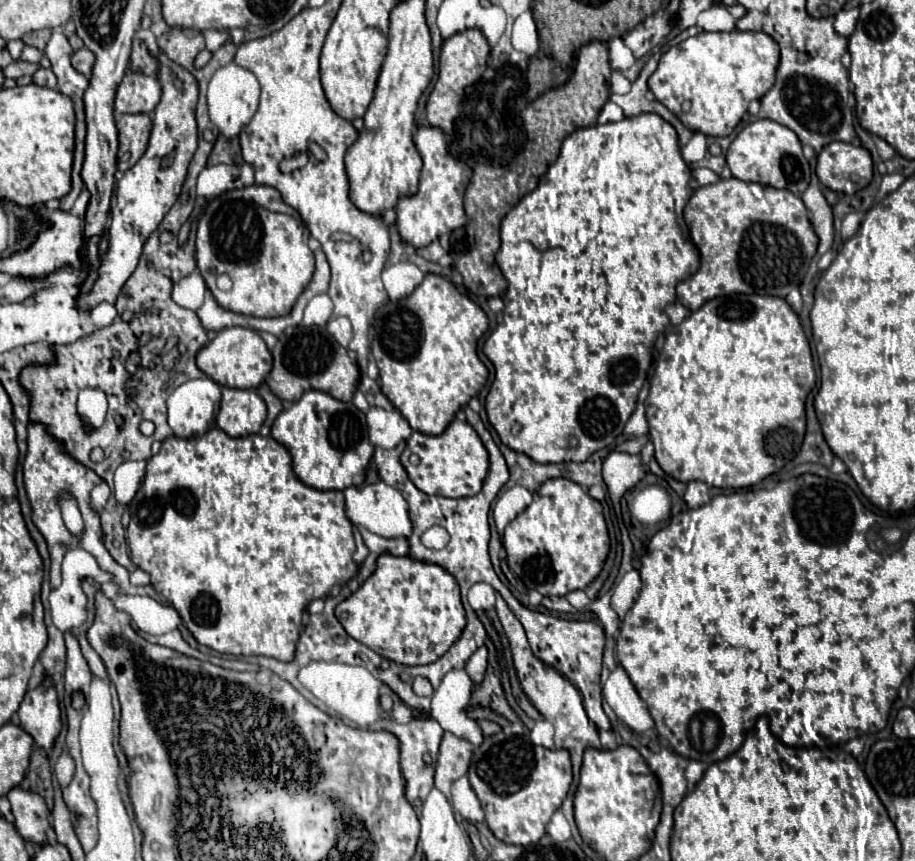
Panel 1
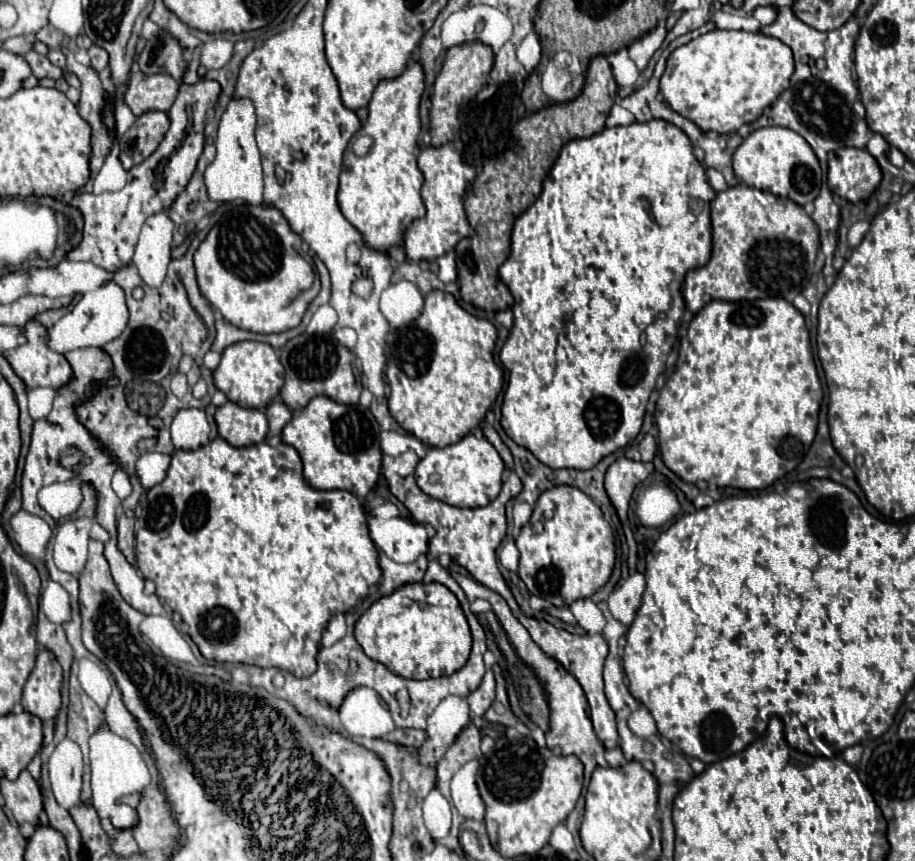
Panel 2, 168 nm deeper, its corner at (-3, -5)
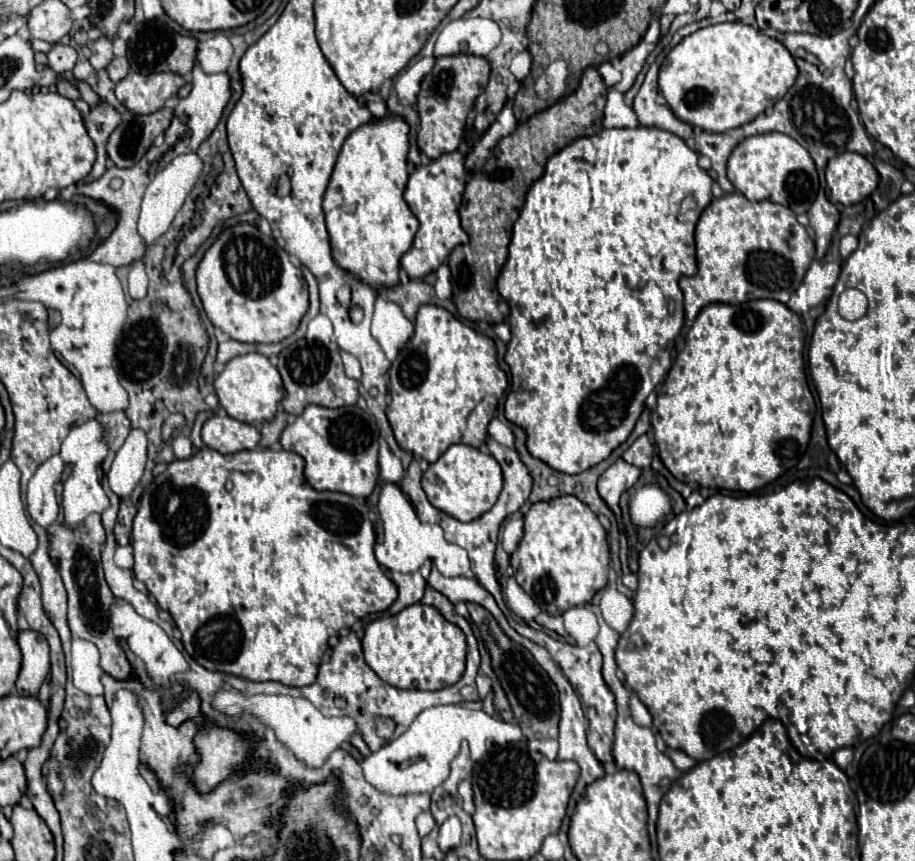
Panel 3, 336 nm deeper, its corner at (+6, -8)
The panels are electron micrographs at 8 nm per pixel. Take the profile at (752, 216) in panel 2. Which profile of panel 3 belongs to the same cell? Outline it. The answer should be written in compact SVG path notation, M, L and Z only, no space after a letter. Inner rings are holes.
M731 193L711 201L699 217L695 245L699 271L679 281L685 319L689 323L709 303L739 305L753 299L787 303L815 257L815 243L789 207L773 201L751 203L743 193Z

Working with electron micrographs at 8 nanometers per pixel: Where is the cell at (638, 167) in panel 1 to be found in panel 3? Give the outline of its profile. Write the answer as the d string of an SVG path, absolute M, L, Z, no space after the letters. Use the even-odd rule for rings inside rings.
M659 127L603 129L597 135L581 137L549 159L543 177L531 185L525 205L519 213L519 219L513 225L509 259L497 279L497 289L511 307L511 315L509 315L511 343L507 345L507 355L505 355L505 361L511 367L511 393L507 395L505 401L505 417L509 417L511 423L527 431L529 437L527 445L533 457L545 461L547 465L551 465L561 473L577 475L585 469L591 469L599 461L607 459L611 451L629 437L635 421L639 419L645 407L645 399L663 381L663 377L671 367L673 349L667 347L673 345L673 339L679 335L683 325L683 293L679 289L679 279L683 275L697 273L695 225L701 211L713 199L711 193L713 179L705 169L699 167L697 157L699 157L697 151L689 149L679 135ZM685 197L695 199L695 209L681 209Z

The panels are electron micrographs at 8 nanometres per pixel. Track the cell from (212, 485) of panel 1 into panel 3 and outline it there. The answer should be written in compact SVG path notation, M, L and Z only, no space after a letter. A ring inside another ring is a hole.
M203 447L199 449L193 457L189 459L175 459L173 463L167 465L167 469L157 475L143 491L141 499L139 499L139 505L137 505L137 515L135 515L135 521L133 521L133 535L131 535L131 545L133 545L133 551L135 551L135 565L133 565L133 575L135 579L139 579L141 583L147 585L149 593L155 597L157 605L165 611L169 611L175 619L175 625L177 629L181 631L181 641L183 641L183 647L185 651L205 669L209 671L221 671L221 673L229 673L229 675L237 675L237 677L243 677L243 679L249 679L249 681L277 681L277 683L283 683L283 685L291 685L291 687L303 687L303 685L311 685L315 679L317 679L317 671L319 671L319 665L321 665L321 657L323 653L327 651L329 647L329 639L331 637L339 637L339 631L341 629L351 629L359 619L363 619L365 615L369 613L383 613L391 607L391 603L397 599L397 585L385 575L385 571L381 569L381 565L377 563L375 559L375 553L373 553L373 545L375 545L375 525L371 521L371 515L369 515L369 507L361 501L357 501L355 497L351 495L345 495L345 493L333 493L333 491L325 491L325 493L319 493L315 491L311 485L307 487L305 483L305 475L303 475L303 469L305 469L305 461L301 455L297 453L291 453L291 451L271 451L271 449L255 449L255 451L239 451L239 453L231 453L231 455L221 455L219 451L211 449L211 447ZM227 481L233 483L231 489L227 489Z

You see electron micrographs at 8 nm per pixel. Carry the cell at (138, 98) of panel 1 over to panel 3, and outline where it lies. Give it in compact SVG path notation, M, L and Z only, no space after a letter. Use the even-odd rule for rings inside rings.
M129 73L123 81L117 83L117 99L135 115L153 113L163 107L165 99L175 95L185 85L185 79L179 73Z

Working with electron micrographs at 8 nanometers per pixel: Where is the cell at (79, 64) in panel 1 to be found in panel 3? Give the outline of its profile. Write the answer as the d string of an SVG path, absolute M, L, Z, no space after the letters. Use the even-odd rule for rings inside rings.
M99 37L89 47L89 63L95 69L105 69L113 59L113 41L109 37Z

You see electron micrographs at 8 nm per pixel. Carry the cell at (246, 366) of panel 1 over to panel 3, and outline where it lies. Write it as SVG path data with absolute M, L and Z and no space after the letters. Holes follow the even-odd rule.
M247 353L231 359L225 365L225 371L215 377L215 393L229 417L253 425L253 423L265 423L275 419L277 405L281 403L285 389L279 371L271 365L271 361L265 355Z

